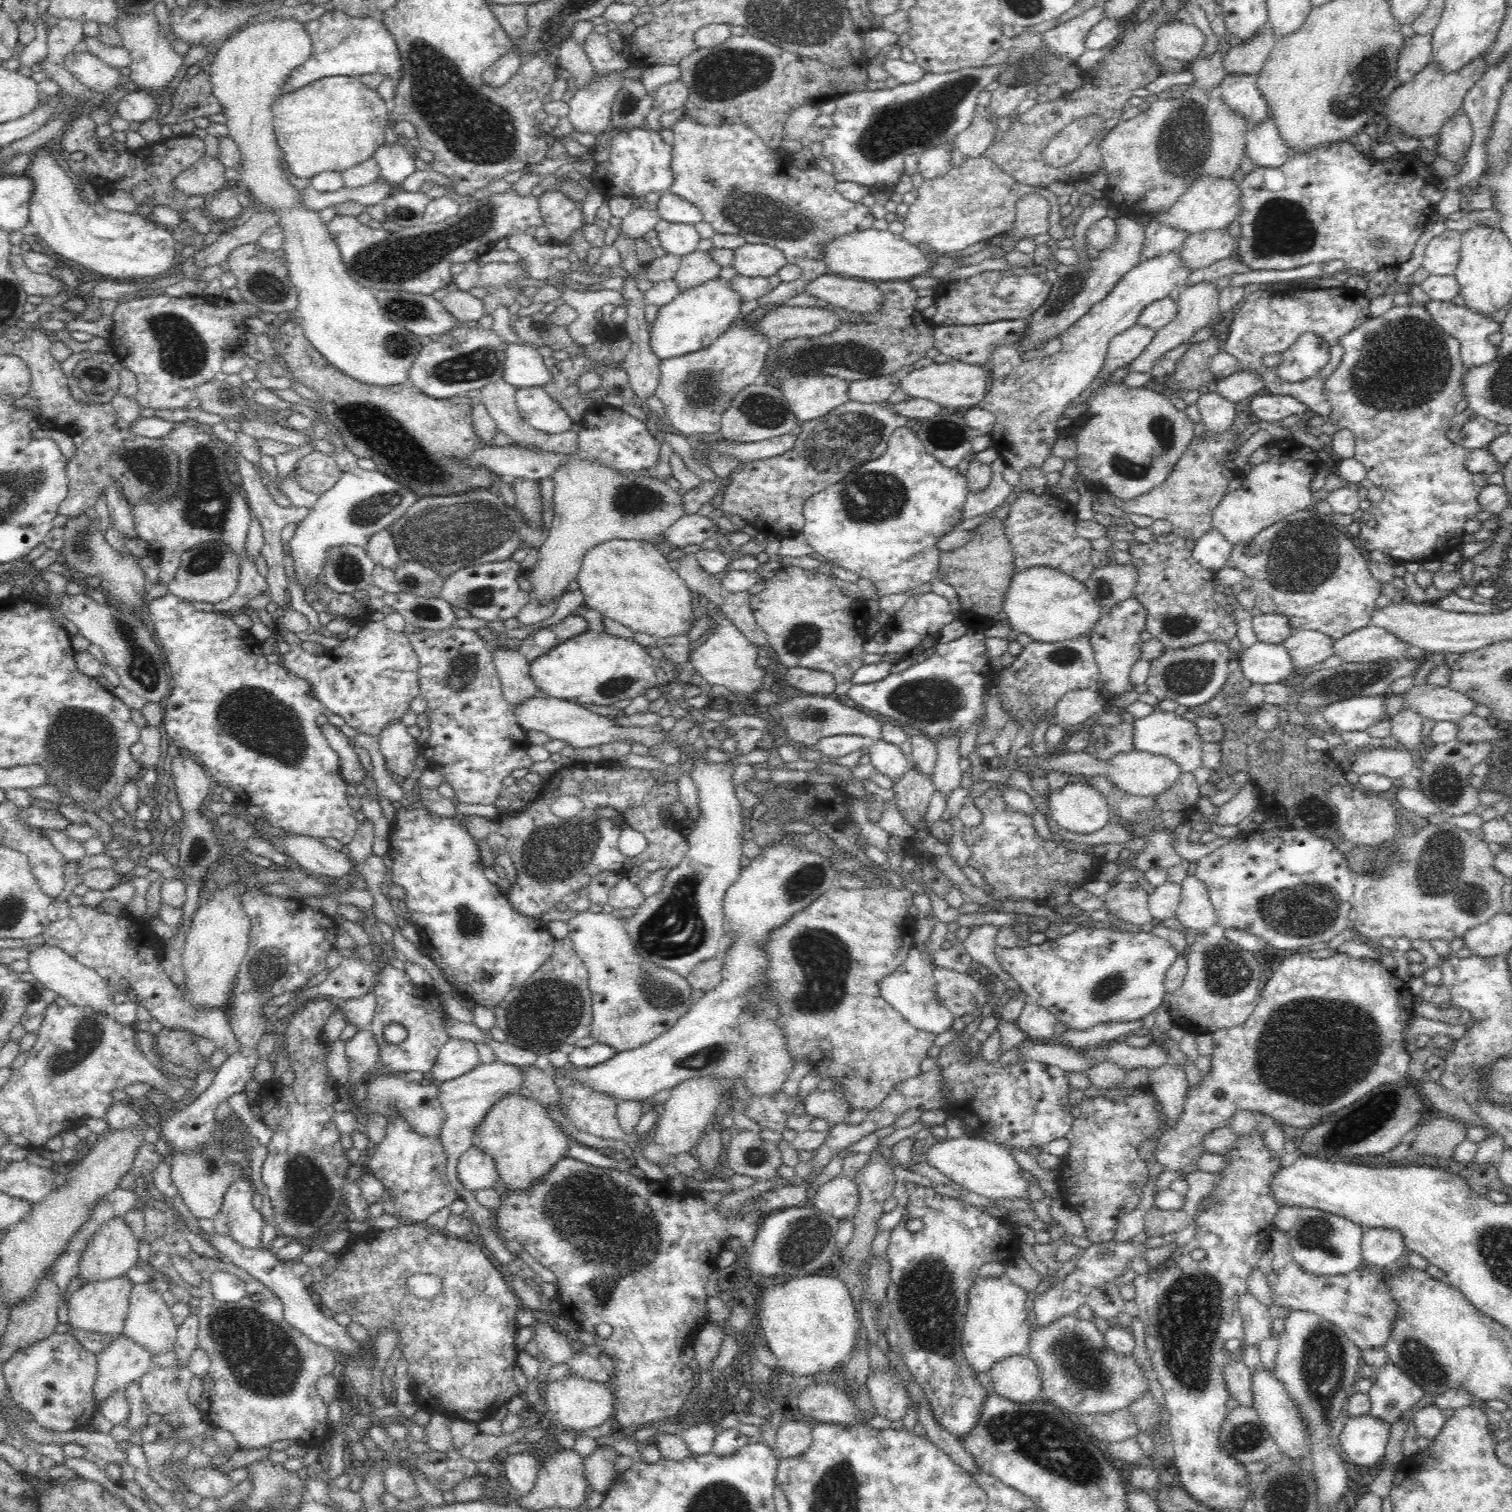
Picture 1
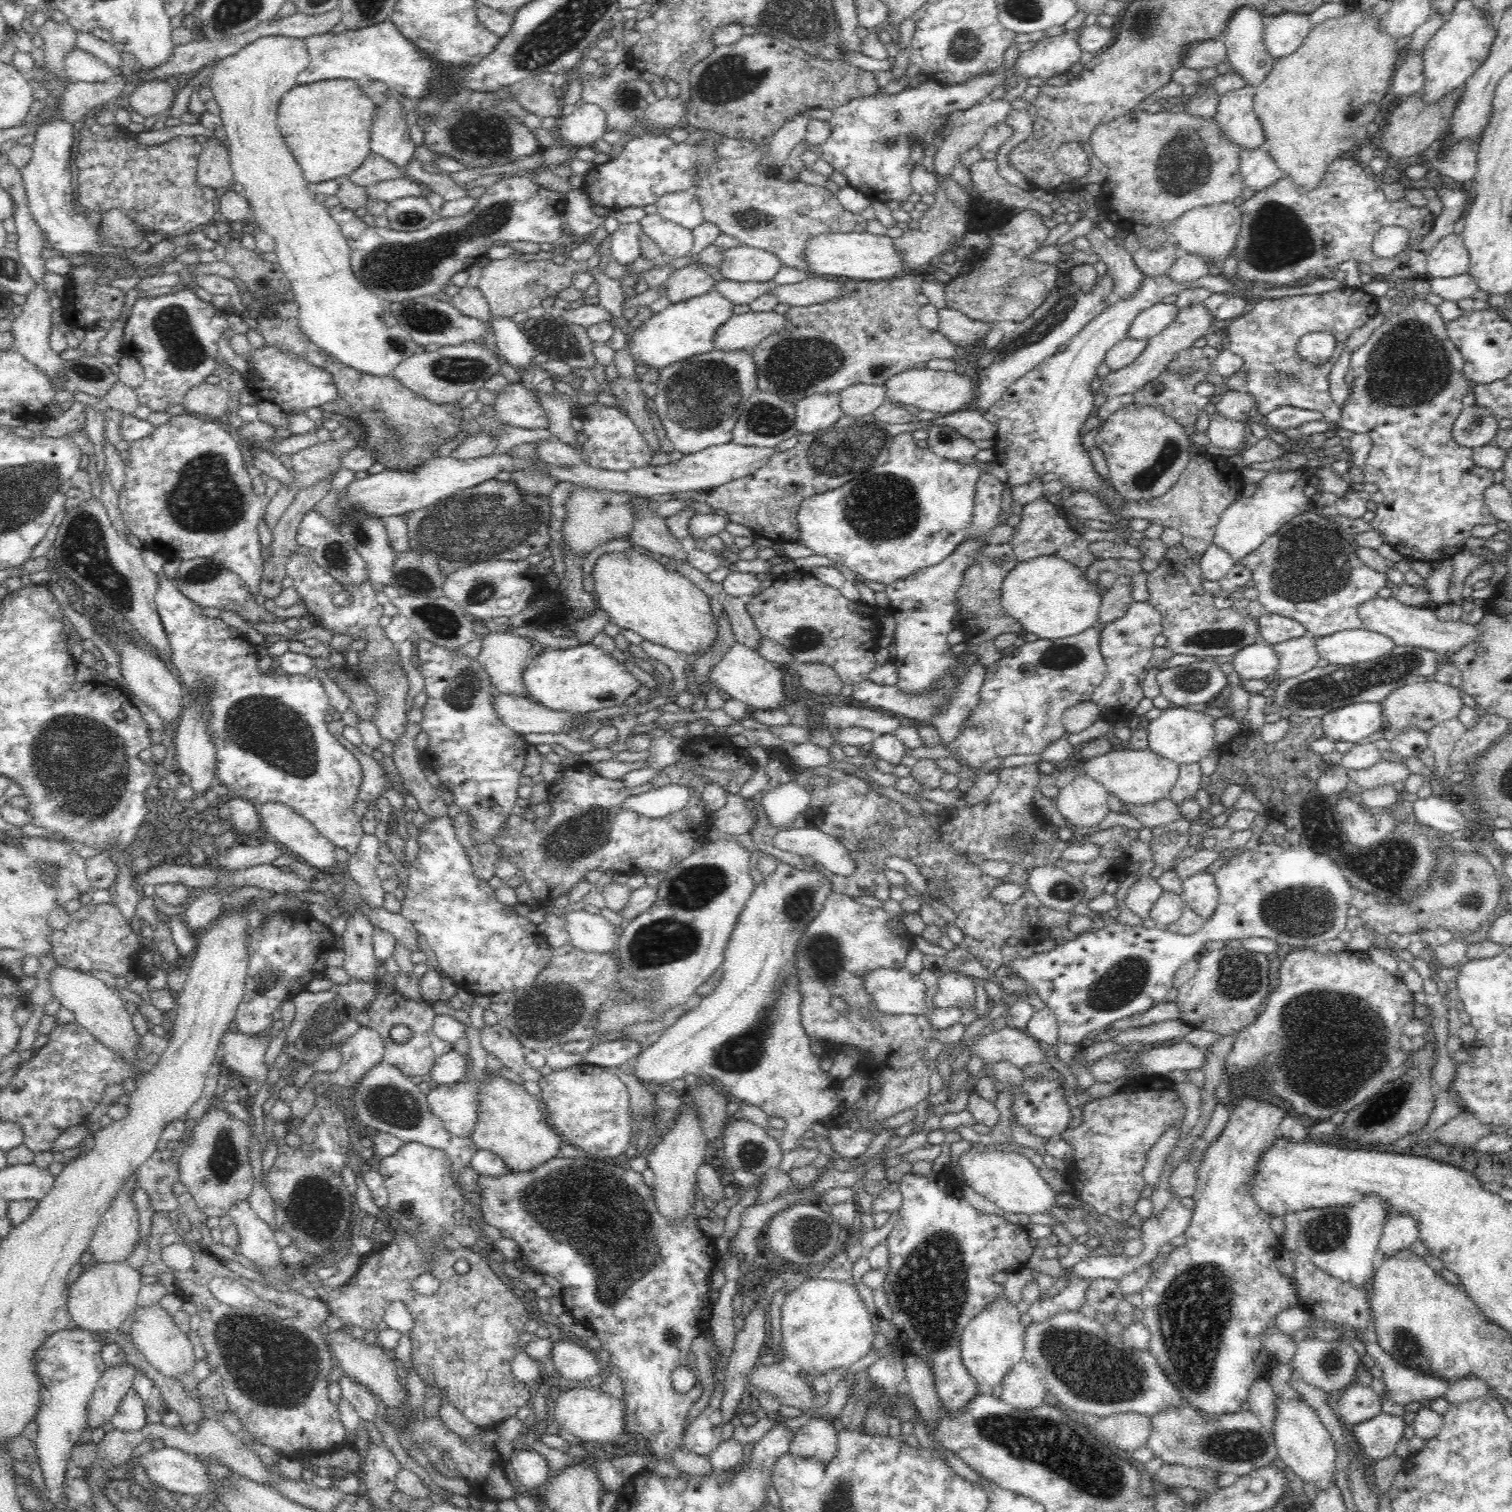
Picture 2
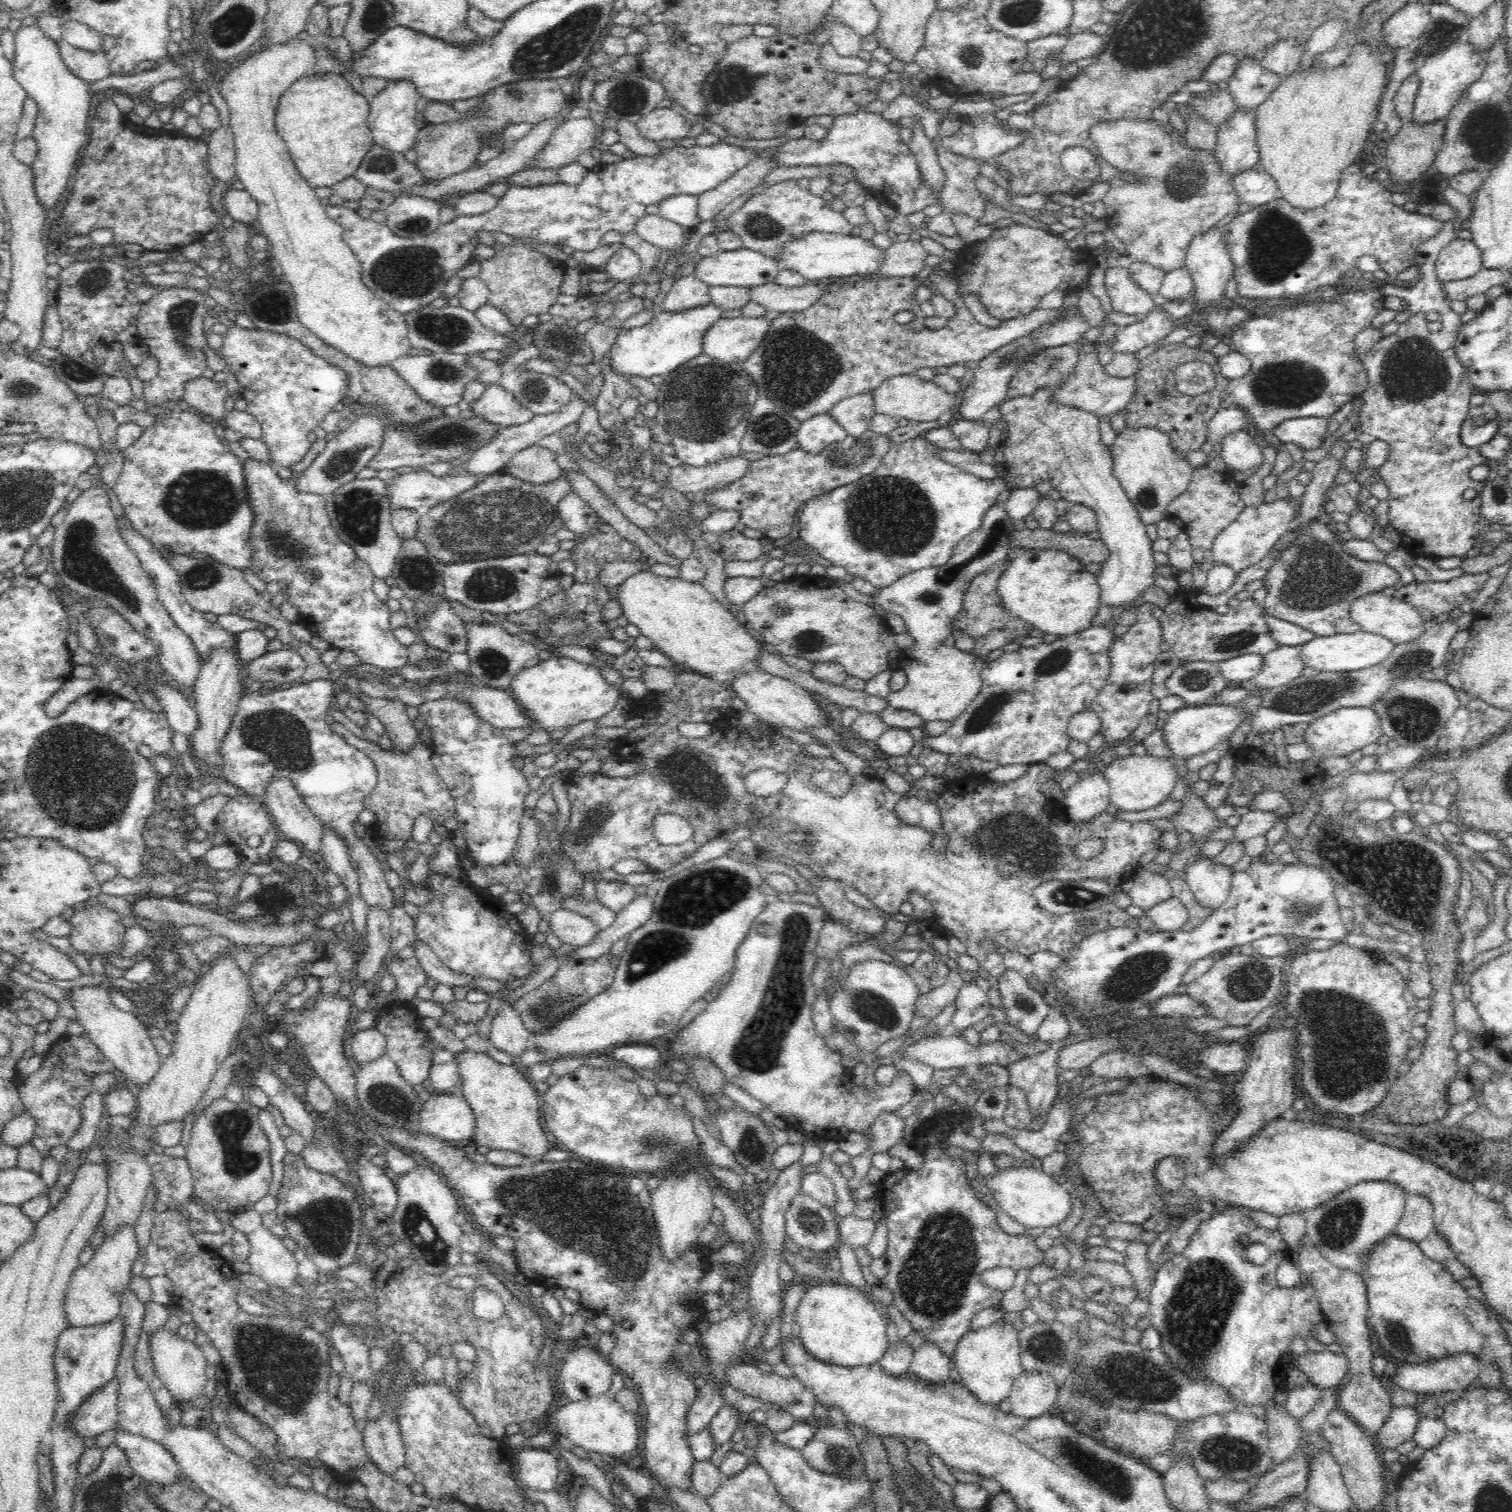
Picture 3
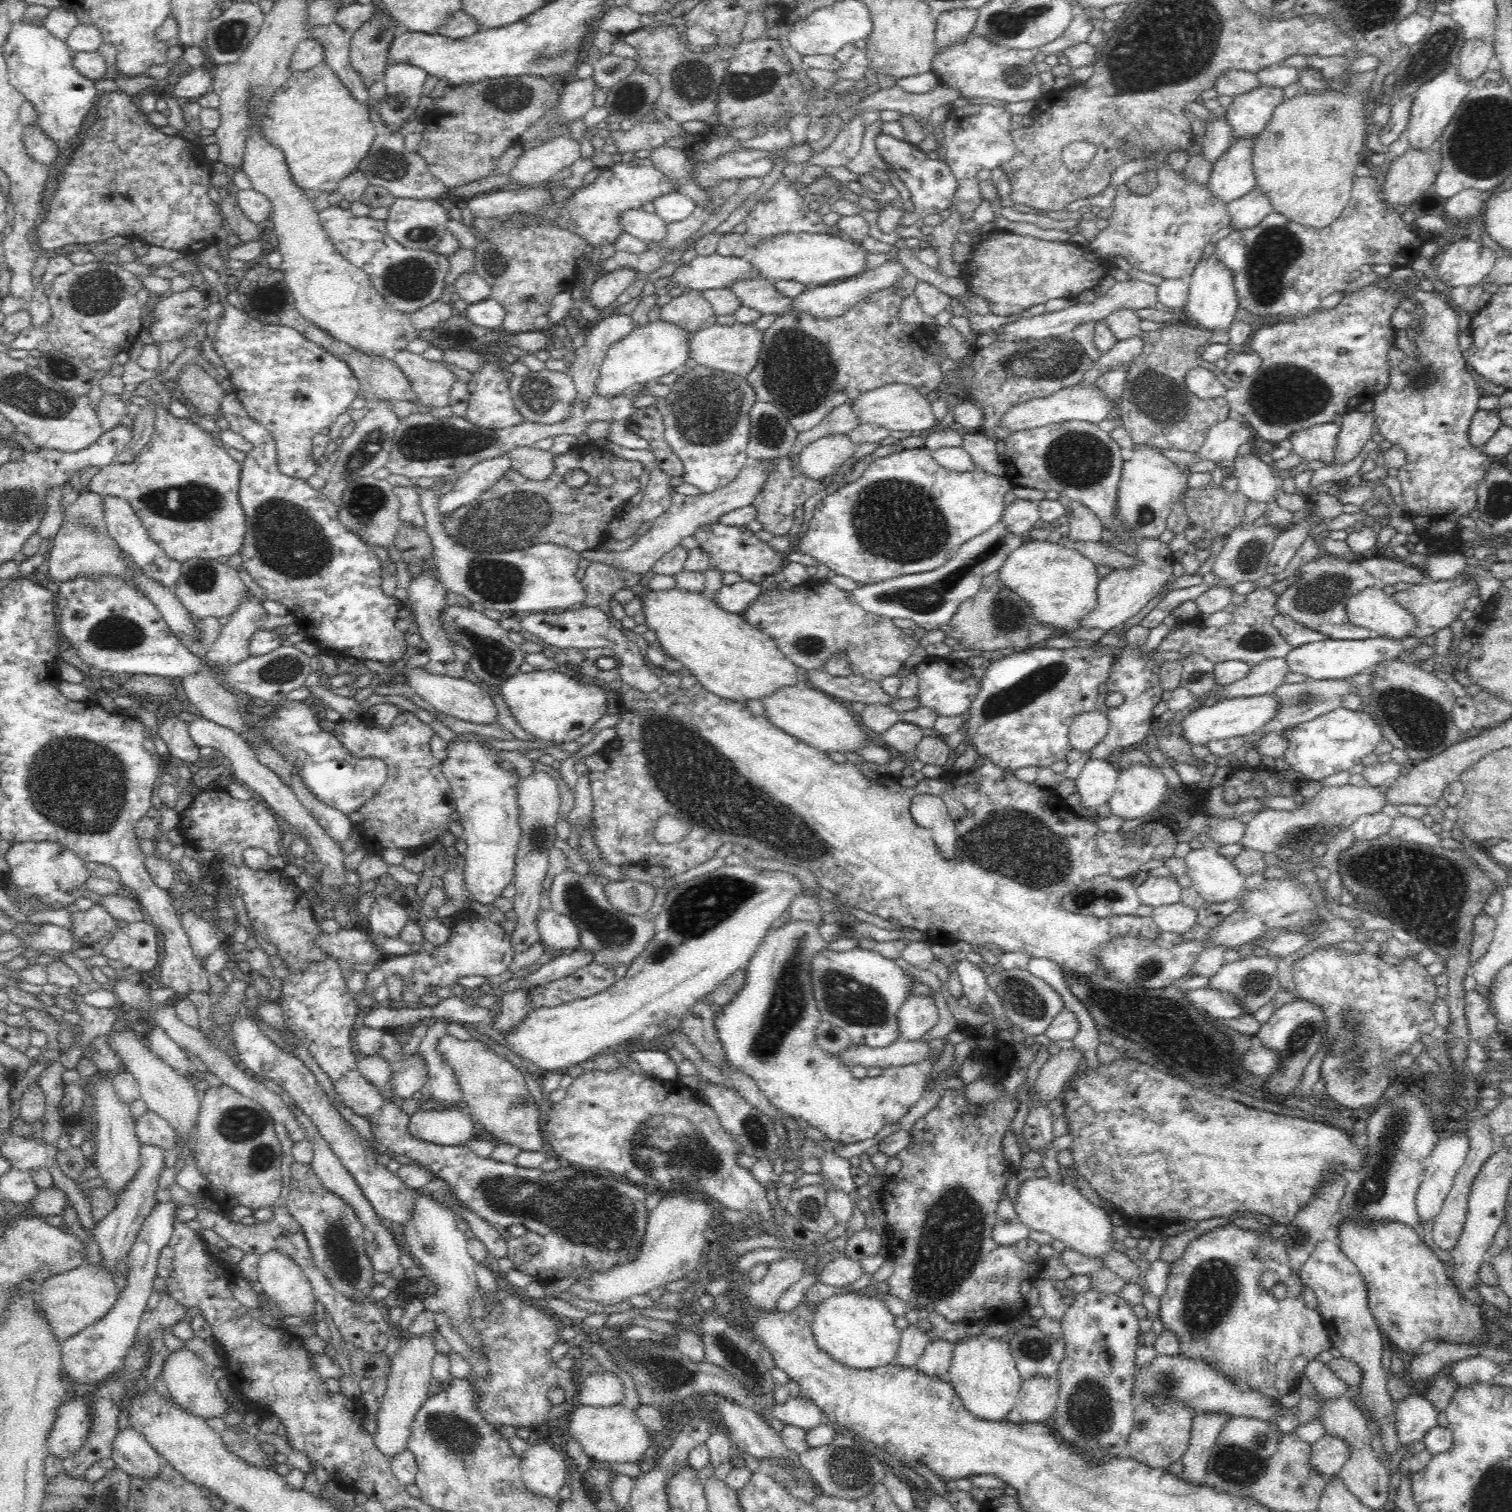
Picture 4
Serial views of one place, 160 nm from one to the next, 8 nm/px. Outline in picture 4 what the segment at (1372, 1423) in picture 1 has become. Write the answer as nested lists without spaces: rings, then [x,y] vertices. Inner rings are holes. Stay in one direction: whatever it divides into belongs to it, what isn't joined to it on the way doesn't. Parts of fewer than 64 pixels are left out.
[[[1409,1395],[1395,1403],[1396,1433],[1403,1446],[1423,1441],[1426,1434],[1438,1428],[1438,1410],[1426,1397]]]

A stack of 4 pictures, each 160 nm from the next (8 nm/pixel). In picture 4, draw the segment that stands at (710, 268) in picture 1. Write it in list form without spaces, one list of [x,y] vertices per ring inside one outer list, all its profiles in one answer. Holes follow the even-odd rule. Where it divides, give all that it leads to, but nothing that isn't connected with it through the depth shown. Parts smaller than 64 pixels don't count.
[[[687,290],[661,308],[662,321],[682,327],[688,336],[703,328],[710,328],[710,325],[716,324],[716,318],[710,303],[696,290]]]

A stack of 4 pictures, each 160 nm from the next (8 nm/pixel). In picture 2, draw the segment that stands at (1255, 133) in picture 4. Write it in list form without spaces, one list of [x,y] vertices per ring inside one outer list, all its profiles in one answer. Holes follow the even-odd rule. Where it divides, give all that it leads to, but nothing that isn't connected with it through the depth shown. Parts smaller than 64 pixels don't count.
[[[1240,8],[1230,24],[1228,30],[1223,35],[1226,49],[1228,50],[1228,63],[1233,72],[1239,74],[1244,81],[1244,87],[1254,87],[1257,89],[1264,79],[1270,76],[1272,68],[1274,68],[1275,61],[1268,55],[1263,39],[1263,16],[1259,14],[1258,10],[1254,8]]]

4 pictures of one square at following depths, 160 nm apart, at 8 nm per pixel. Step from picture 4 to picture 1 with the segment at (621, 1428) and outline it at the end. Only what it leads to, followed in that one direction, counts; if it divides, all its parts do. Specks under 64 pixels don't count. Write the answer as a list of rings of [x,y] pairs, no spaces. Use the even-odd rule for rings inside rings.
[[[578,1375],[557,1382],[549,1380],[545,1385],[545,1403],[559,1430],[575,1435],[598,1429],[615,1414],[615,1396],[610,1386]]]

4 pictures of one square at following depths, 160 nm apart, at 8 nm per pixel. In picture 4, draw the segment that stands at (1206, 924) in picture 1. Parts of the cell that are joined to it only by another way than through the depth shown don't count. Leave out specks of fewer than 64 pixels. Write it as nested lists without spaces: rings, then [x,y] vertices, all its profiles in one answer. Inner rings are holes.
[[[1203,846],[1185,856],[1189,885],[1208,902],[1226,902],[1239,898],[1245,876],[1236,868],[1233,859],[1216,849]]]

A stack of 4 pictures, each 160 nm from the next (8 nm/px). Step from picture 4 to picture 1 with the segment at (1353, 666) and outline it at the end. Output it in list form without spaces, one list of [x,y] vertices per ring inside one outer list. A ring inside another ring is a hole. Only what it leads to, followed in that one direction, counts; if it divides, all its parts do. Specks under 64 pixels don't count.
[[[1370,625],[1332,642],[1332,655],[1344,663],[1373,663],[1409,653],[1412,655],[1414,650],[1398,637]]]

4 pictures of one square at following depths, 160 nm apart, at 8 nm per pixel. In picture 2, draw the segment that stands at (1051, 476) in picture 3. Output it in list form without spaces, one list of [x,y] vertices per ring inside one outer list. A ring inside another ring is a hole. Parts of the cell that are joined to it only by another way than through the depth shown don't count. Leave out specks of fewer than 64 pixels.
[[[1160,276],[1160,278],[1145,278],[1144,282],[1142,282],[1141,289],[1129,299],[1126,300],[1112,300],[1112,304],[1109,308],[1105,308],[1094,320],[1091,320],[1083,329],[1082,332],[1079,332],[1067,346],[1066,350],[1063,353],[1056,353],[1052,355],[1050,358],[1047,358],[1045,361],[1042,361],[1034,370],[1027,372],[1022,378],[1019,378],[1017,381],[1014,381],[1014,384],[1010,385],[1010,388],[1007,388],[1007,391],[1001,396],[1001,399],[989,408],[990,412],[994,413],[998,418],[1000,418],[998,426],[997,426],[997,434],[995,435],[995,445],[992,447],[997,458],[997,463],[1004,466],[1006,472],[1008,473],[1007,482],[1010,484],[1011,488],[1022,486],[1024,484],[1028,484],[1028,482],[1033,482],[1034,480],[1041,480],[1046,474],[1054,474],[1057,479],[1062,483],[1064,487],[1070,488],[1073,494],[1080,494],[1080,492],[1086,492],[1087,494],[1092,494],[1097,498],[1100,498],[1103,501],[1103,504],[1111,510],[1111,514],[1113,514],[1113,520],[1110,522],[1112,530],[1106,531],[1108,534],[1108,538],[1115,542],[1117,546],[1130,546],[1131,539],[1131,526],[1130,526],[1130,517],[1126,517],[1126,506],[1128,506],[1128,501],[1126,499],[1122,499],[1122,496],[1116,493],[1116,489],[1112,486],[1112,482],[1107,483],[1106,480],[1101,478],[1101,476],[1095,470],[1094,464],[1092,462],[1092,457],[1090,457],[1090,453],[1084,447],[1082,442],[1082,436],[1084,435],[1084,422],[1088,420],[1088,417],[1092,414],[1094,409],[1094,395],[1092,395],[1092,389],[1090,389],[1090,384],[1092,384],[1092,380],[1096,376],[1096,368],[1103,363],[1105,359],[1105,354],[1115,345],[1118,344],[1124,337],[1126,337],[1126,332],[1130,328],[1131,322],[1147,308],[1154,306],[1155,304],[1162,303],[1162,298],[1166,298],[1166,296],[1170,296],[1170,294],[1178,294],[1182,292],[1184,288],[1192,288],[1190,284],[1188,286],[1176,285],[1169,280],[1169,277]]]

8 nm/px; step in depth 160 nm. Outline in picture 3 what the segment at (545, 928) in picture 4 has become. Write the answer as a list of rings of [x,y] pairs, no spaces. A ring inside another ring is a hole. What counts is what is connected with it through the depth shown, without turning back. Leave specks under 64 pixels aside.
[[[564,907],[552,912],[545,917],[548,919],[548,926],[554,936],[560,939],[560,942],[571,947],[587,946],[596,936],[596,925],[590,919],[578,915]]]

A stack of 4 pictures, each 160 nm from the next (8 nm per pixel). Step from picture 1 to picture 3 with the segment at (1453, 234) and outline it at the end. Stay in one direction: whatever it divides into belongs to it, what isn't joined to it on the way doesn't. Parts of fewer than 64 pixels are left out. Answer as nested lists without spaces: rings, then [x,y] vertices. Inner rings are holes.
[[[1459,237],[1442,249],[1435,264],[1438,281],[1442,284],[1472,278],[1482,269],[1481,250],[1473,241]]]

